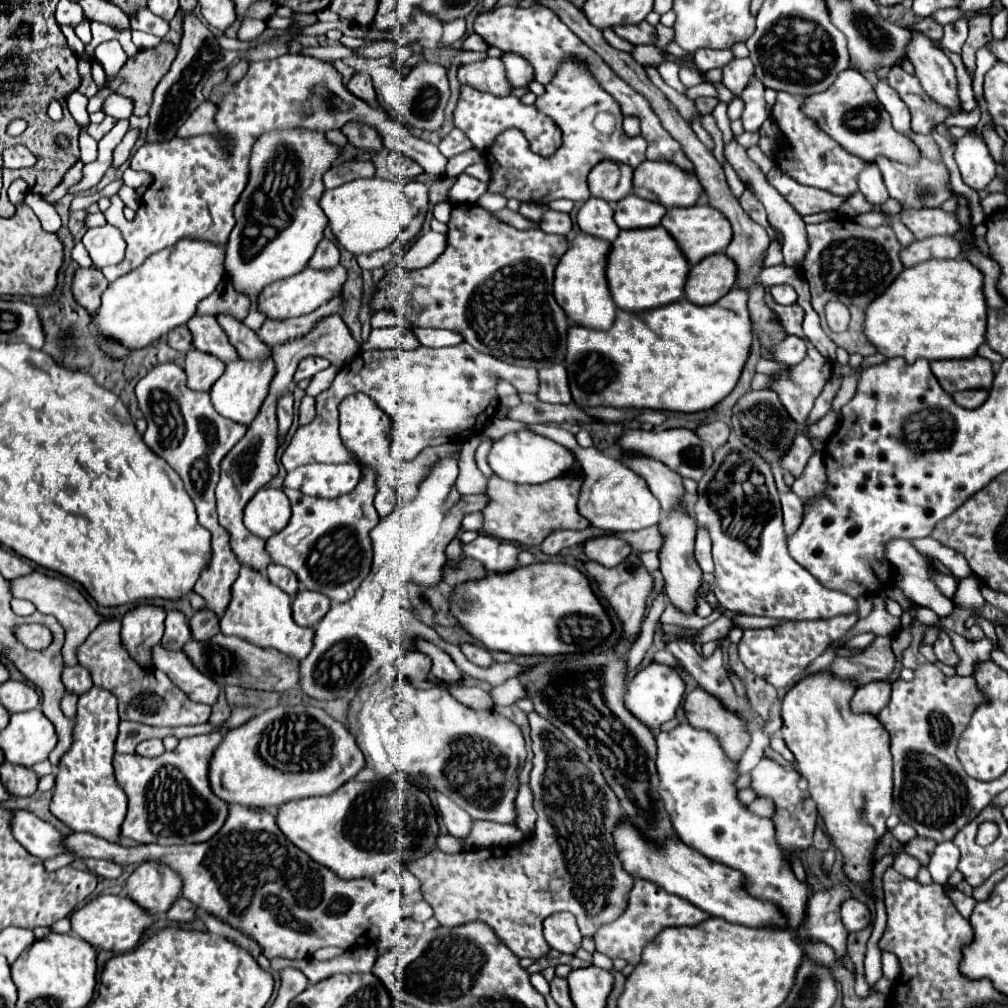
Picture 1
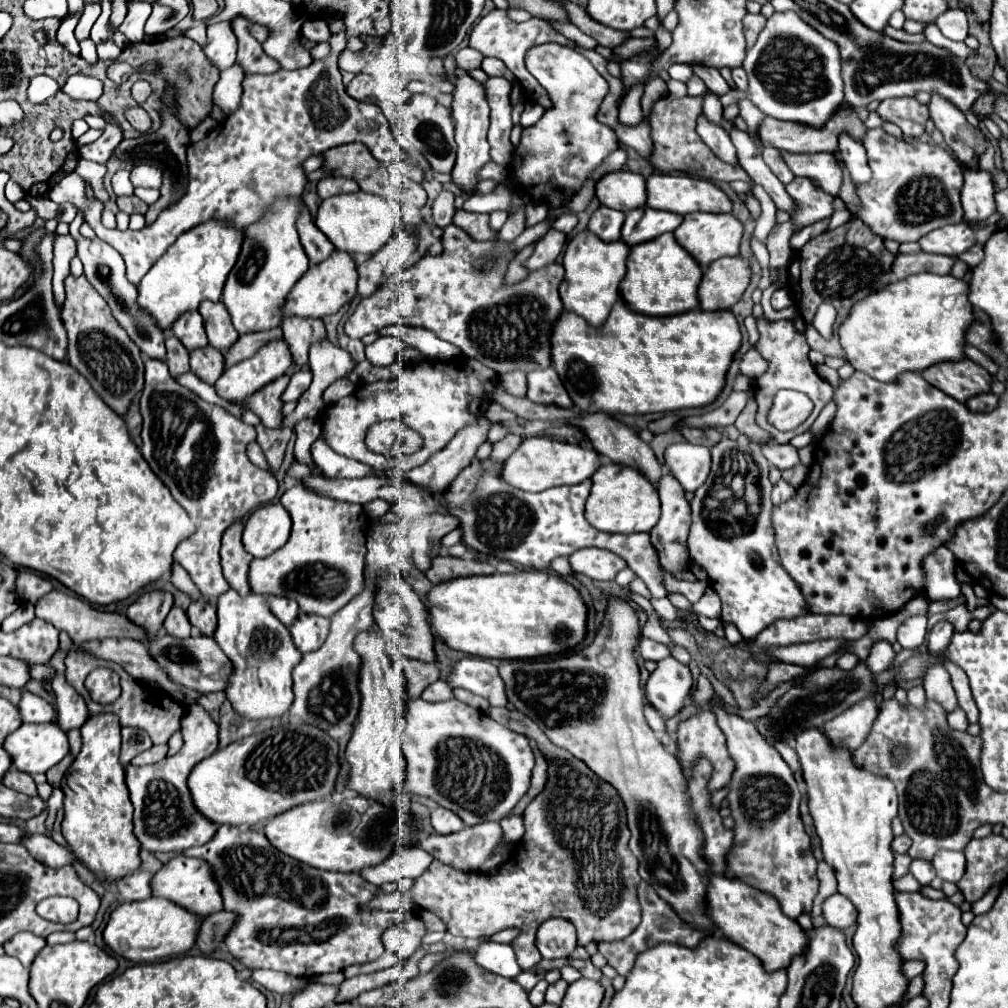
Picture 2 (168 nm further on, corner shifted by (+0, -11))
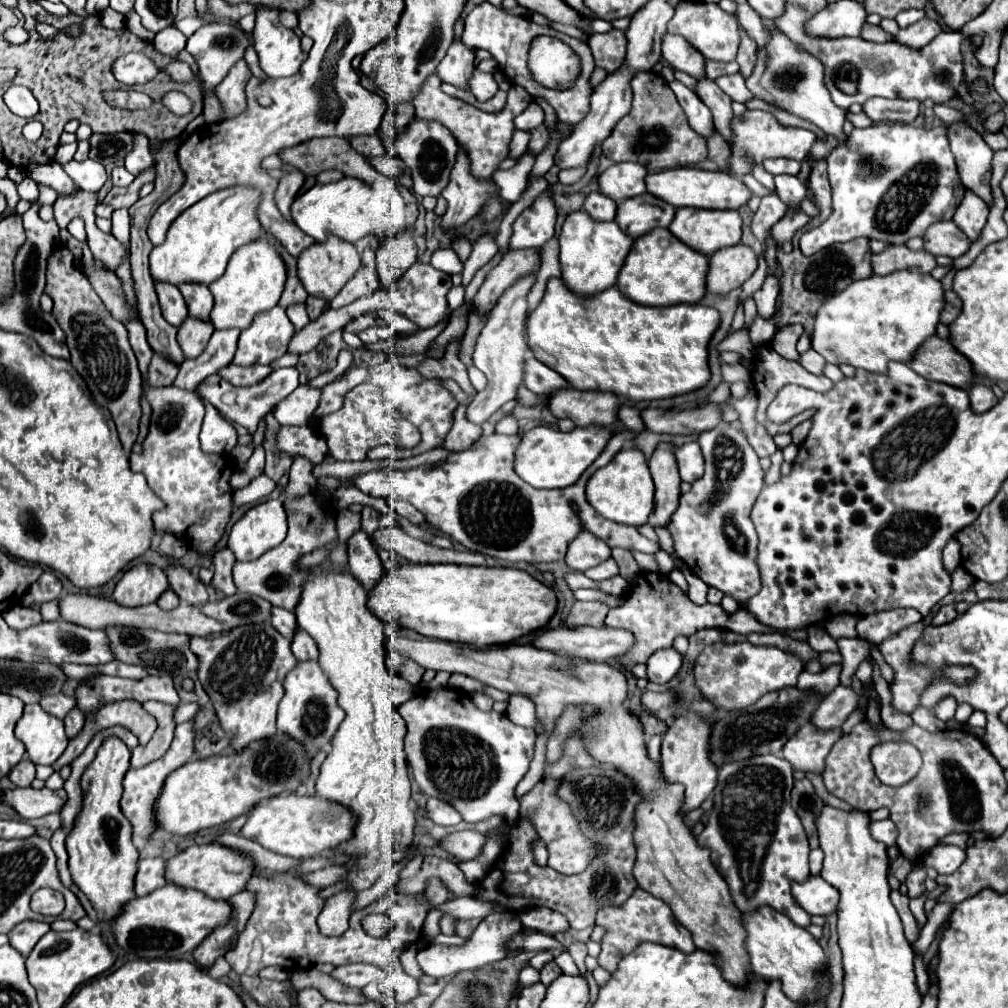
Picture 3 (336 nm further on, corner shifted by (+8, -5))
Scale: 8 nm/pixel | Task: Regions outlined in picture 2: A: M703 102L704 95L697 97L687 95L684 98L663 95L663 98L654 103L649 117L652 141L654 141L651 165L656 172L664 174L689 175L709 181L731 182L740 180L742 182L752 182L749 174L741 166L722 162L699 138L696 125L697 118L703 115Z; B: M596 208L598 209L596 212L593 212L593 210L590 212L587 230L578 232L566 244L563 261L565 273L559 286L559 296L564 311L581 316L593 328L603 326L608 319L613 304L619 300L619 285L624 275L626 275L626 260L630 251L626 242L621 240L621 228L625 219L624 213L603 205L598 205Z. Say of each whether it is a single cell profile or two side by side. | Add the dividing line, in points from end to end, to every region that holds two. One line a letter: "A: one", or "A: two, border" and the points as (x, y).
A: one
B: two, border (587, 229), (606, 241), (620, 239)

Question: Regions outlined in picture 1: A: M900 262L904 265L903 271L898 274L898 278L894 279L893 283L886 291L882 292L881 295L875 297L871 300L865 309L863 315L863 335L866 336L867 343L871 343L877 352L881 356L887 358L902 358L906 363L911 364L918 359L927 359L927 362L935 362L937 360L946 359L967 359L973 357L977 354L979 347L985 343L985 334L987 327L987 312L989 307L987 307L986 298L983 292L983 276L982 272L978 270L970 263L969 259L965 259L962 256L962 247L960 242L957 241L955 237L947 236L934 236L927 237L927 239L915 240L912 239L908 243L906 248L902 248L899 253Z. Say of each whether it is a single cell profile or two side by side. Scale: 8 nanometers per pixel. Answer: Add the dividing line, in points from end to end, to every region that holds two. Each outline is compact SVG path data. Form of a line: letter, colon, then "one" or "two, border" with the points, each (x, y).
A: two, border (961, 256), (956, 258), (927, 258), (904, 268)

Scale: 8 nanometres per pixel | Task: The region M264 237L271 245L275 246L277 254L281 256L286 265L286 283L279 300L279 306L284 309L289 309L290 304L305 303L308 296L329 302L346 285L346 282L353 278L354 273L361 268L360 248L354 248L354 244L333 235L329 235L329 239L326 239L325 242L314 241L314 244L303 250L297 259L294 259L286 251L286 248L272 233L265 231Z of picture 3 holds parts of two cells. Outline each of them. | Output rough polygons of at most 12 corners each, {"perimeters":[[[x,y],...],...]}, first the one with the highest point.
{"perimeters":[[[272,233],[264,237],[286,265],[279,306],[305,303],[309,294],[298,277],[297,259]],[[329,235],[297,258],[309,296],[329,302],[361,268],[360,248]]]}

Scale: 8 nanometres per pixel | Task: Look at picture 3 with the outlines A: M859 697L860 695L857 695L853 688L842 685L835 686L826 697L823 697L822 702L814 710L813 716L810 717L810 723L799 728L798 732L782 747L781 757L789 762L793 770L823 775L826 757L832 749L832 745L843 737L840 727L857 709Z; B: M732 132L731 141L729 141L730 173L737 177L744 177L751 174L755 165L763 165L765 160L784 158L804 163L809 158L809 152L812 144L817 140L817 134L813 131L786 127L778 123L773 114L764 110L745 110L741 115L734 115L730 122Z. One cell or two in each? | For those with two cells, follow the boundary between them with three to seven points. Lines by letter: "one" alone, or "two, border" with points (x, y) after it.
A: two, border (810, 723), (819, 729), (839, 729)
B: one

